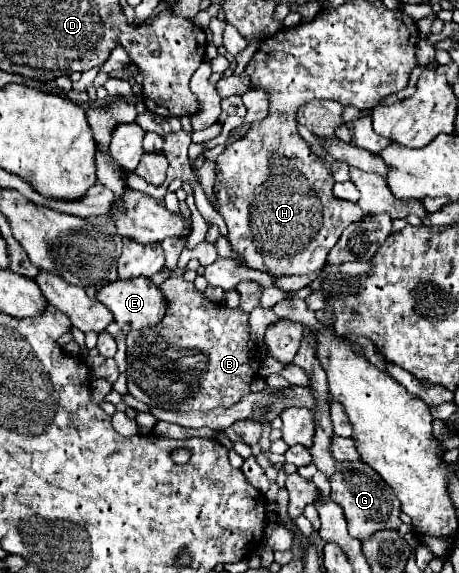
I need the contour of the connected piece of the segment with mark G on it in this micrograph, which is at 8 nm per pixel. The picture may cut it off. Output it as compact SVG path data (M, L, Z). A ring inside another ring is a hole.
M338 461L334 475L328 479L332 497L338 501L338 505L344 509L348 531L356 539L366 539L378 529L384 529L384 525L400 525L400 501L390 489L390 485L364 461Z

